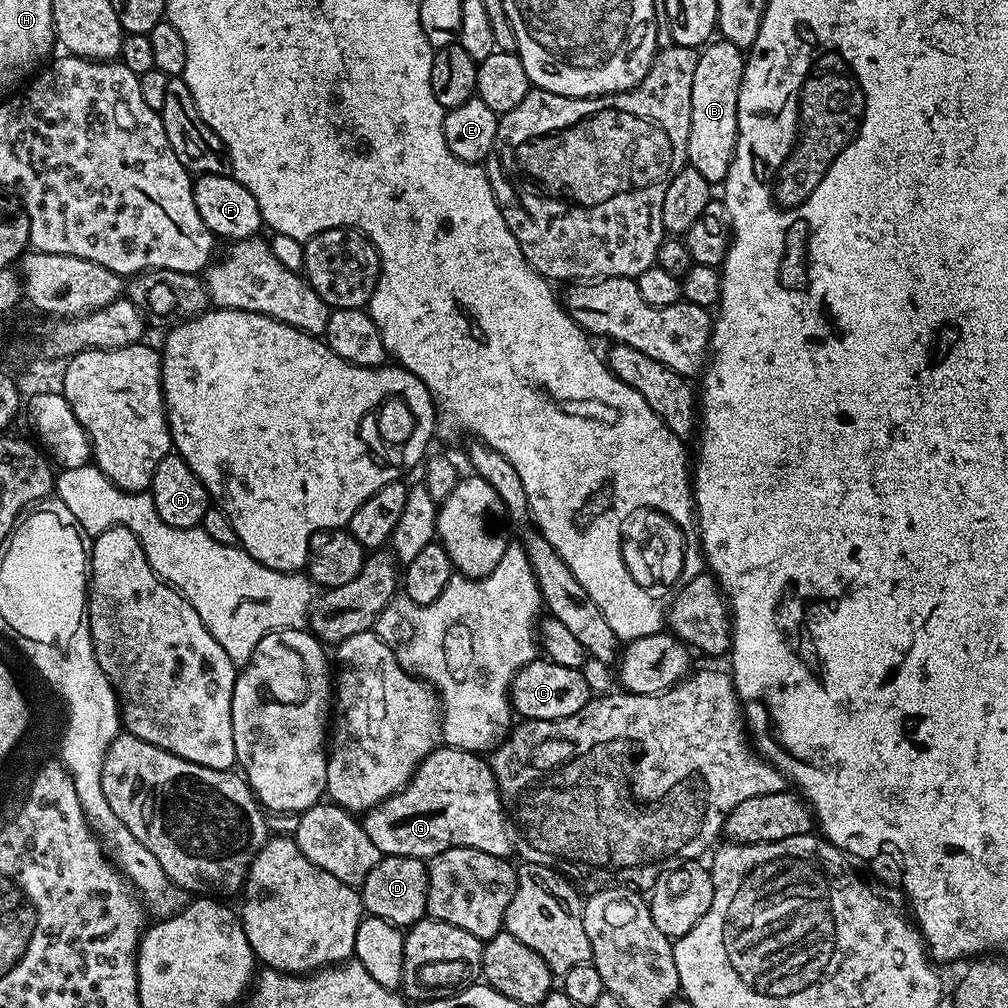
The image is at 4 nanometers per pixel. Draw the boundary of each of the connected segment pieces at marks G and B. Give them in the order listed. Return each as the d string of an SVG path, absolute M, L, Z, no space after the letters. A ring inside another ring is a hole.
M438 746L432 753L416 767L415 774L408 780L408 785L395 792L390 798L386 798L380 804L375 804L373 808L369 808L363 813L362 823L366 834L374 842L374 846L378 846L384 856L418 856L421 858L431 858L442 854L444 848L473 848L474 850L482 850L486 854L494 854L501 858L508 858L511 852L514 852L514 844L512 848L512 836L508 833L509 817L504 811L504 804L500 800L500 791L496 785L496 779L492 773L491 763L483 755L475 752L467 752L461 748L450 748L447 746Z
M723 38L711 41L700 52L698 70L694 70L694 90L690 94L690 138L687 163L713 186L723 185L728 176L730 162L736 157L736 131L738 130L738 90L744 73L745 53L734 42Z

